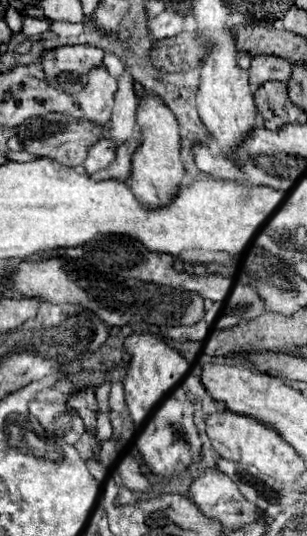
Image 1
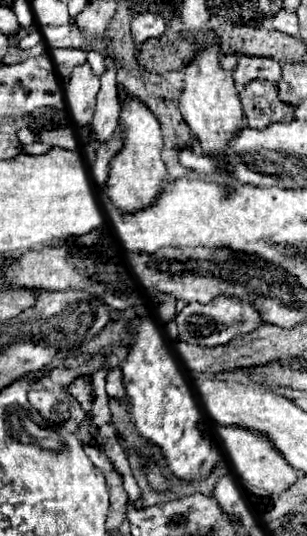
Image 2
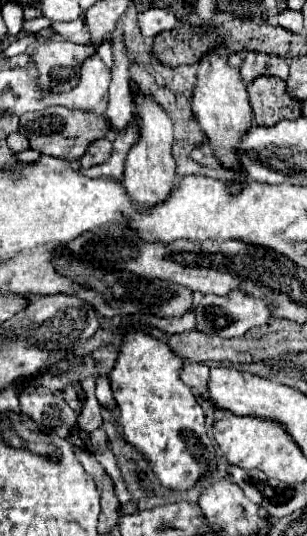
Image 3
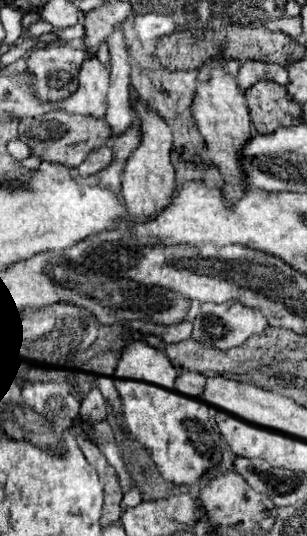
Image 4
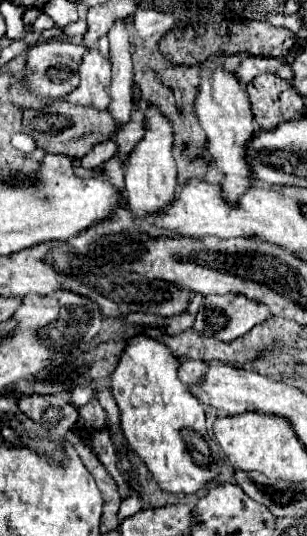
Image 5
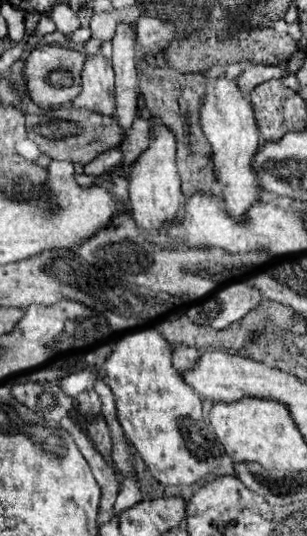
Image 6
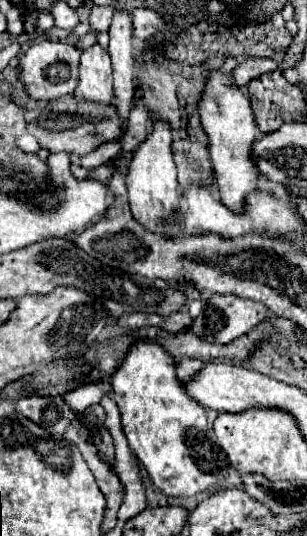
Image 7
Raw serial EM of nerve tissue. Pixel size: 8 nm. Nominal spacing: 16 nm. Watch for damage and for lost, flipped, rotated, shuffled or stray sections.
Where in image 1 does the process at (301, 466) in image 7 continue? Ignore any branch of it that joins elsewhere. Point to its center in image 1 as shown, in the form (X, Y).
(237, 438)

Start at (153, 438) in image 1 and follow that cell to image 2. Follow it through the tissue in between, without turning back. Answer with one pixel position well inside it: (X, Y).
(177, 406)

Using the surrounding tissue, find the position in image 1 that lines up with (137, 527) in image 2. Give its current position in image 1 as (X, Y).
(115, 524)

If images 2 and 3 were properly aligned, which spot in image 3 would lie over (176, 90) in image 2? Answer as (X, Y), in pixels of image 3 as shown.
(187, 84)

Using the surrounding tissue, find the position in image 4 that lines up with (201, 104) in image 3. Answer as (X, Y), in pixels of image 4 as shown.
(200, 109)

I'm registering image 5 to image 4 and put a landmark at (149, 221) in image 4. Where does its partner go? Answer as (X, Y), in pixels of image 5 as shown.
(151, 214)

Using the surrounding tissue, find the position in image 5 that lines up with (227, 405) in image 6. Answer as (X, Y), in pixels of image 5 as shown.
(231, 417)

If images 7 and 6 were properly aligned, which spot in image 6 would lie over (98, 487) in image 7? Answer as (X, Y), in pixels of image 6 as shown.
(94, 477)

